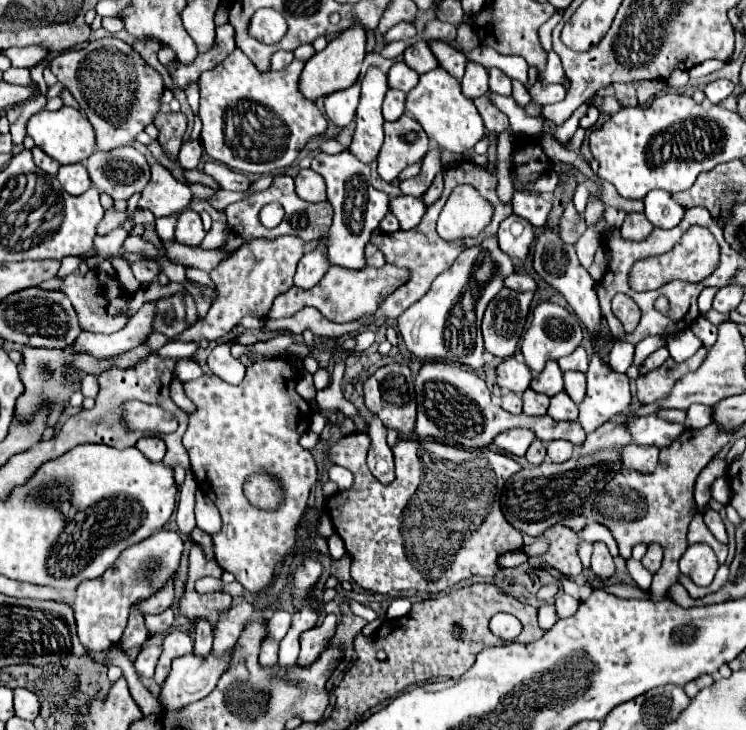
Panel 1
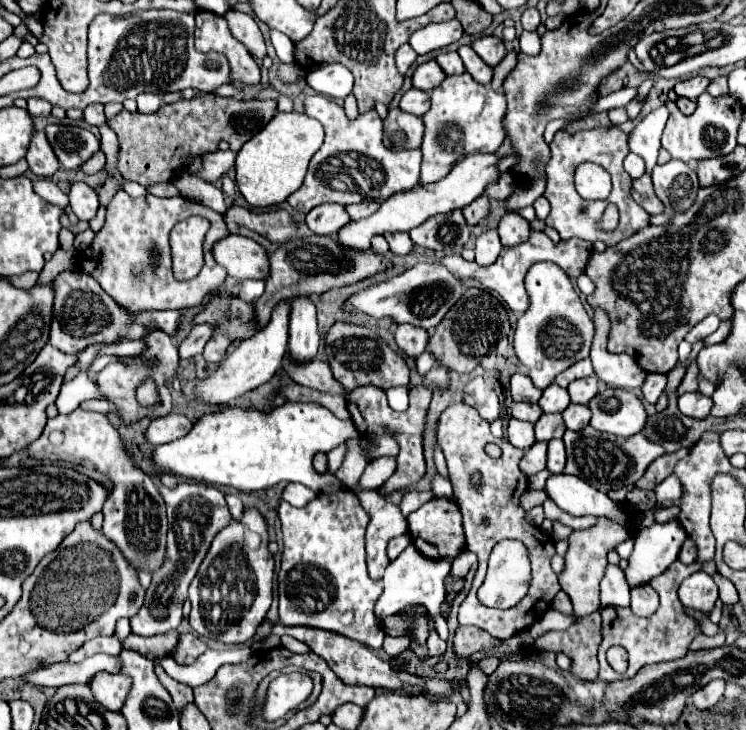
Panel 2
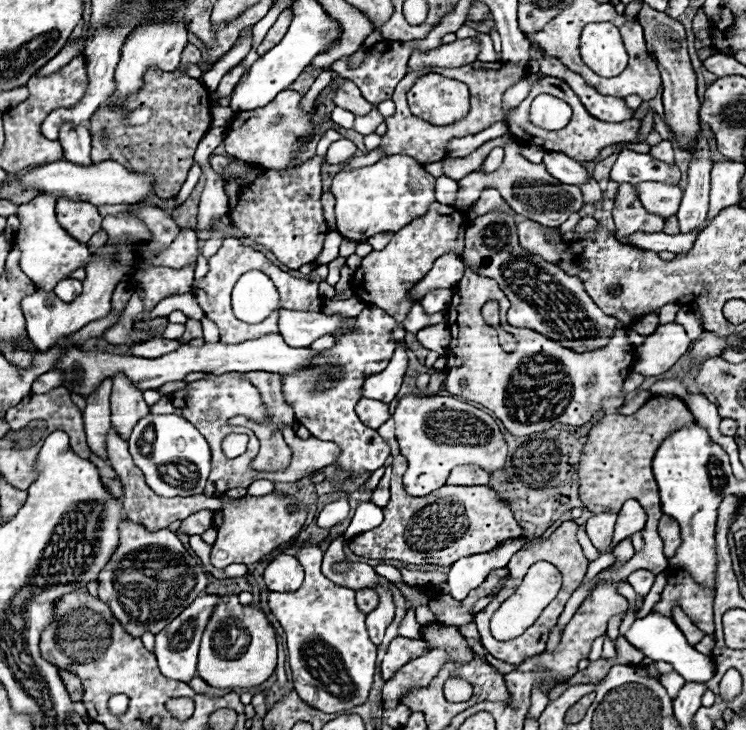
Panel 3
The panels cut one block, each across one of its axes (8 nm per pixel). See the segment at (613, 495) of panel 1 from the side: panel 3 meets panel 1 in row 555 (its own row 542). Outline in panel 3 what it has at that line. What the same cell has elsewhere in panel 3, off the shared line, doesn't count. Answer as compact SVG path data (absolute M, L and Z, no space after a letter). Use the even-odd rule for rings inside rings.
M664 514L658 524L658 533L664 543L664 554L667 558L671 558L676 554L678 546L682 544L682 538L680 538L680 526L674 518L666 516ZM630 538L622 540L612 552L614 552L614 556L616 556L616 562L614 562L614 564L624 564L624 562L628 562L628 560L632 558L632 542L630 542Z

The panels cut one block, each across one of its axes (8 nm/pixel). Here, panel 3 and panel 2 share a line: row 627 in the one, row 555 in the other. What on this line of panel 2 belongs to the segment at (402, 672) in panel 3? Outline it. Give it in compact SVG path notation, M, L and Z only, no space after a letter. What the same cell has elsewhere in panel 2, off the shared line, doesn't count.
M434 498L428 504L424 504L422 508L414 510L408 516L408 528L412 534L412 542L414 546L428 558L432 560L440 560L440 558L454 558L466 544L464 540L464 532L462 532L462 516L460 510L454 502L446 500L446 498Z

